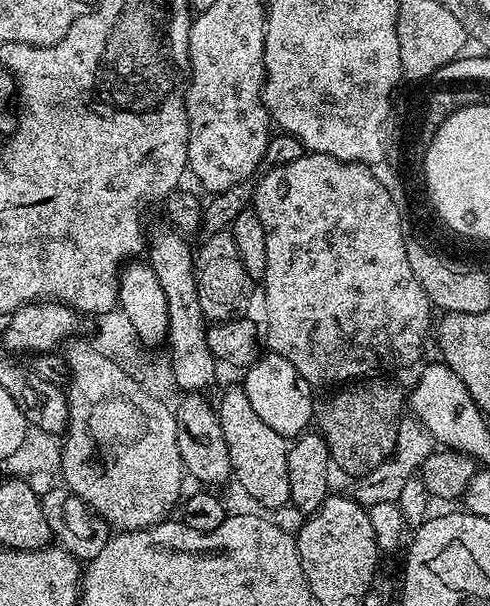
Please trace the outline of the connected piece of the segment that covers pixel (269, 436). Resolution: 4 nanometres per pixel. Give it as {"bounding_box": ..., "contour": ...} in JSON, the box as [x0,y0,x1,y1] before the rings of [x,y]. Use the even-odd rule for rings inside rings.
{"bounding_box":[217,387,290,509],"contour":[[[235,387],[217,401],[217,412],[221,419],[221,431],[225,431],[225,443],[229,447],[231,472],[234,480],[259,505],[267,509],[279,509],[290,502],[289,495],[289,448],[288,438],[277,435],[253,411],[249,395],[241,387]]]}

